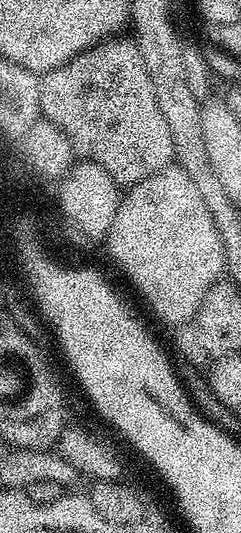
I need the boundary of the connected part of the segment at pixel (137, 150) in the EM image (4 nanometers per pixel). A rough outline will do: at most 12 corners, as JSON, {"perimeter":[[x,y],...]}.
{"perimeter":[[135,40],[40,77],[40,112],[121,187],[173,164]]}

